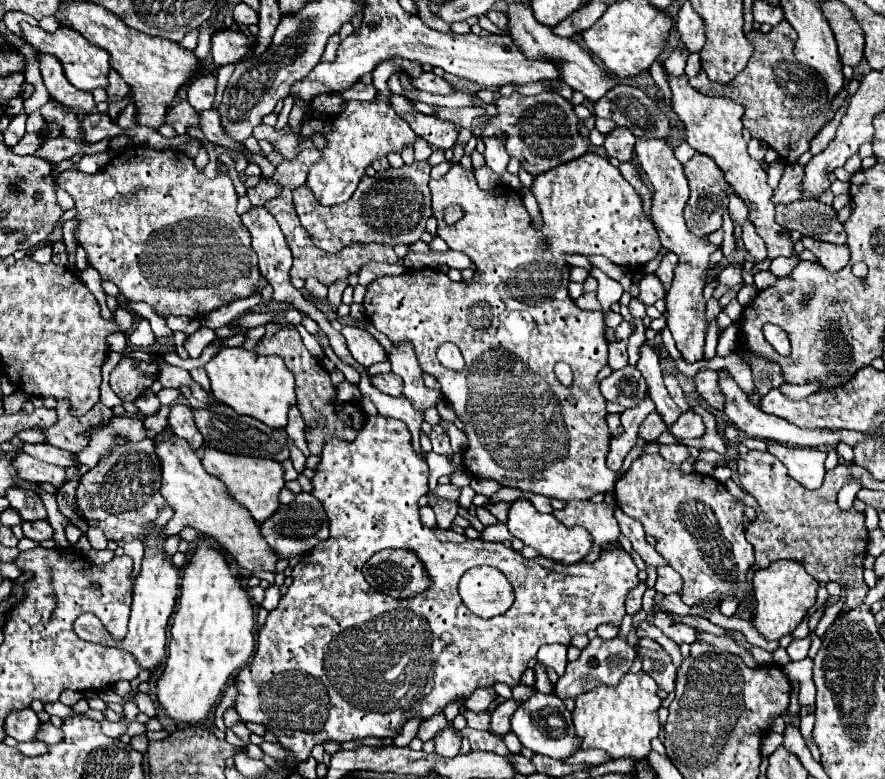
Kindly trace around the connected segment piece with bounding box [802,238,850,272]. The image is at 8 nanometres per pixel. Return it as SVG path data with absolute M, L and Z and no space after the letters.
M802 238L804 246L814 252L818 256L818 262L828 268L830 272L838 272L842 270L848 260L850 260L850 250L848 246L836 246L836 244L828 244L828 242L818 242L814 238Z

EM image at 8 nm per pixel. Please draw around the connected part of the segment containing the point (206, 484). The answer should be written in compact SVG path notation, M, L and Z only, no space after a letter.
M162 436L156 438L158 446L156 452L162 460L162 496L166 502L174 508L172 520L162 530L164 538L176 536L182 528L190 526L202 534L206 534L210 540L218 542L242 568L250 572L276 572L276 552L266 544L264 536L260 534L260 524L250 516L246 506L238 504L226 490L226 486L210 476L200 458L184 444L184 440L178 440L178 436L172 436L170 440L162 440Z

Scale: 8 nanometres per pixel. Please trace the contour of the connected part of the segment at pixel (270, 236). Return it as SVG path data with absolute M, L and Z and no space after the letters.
M252 208L250 212L242 214L242 222L244 222L244 226L248 228L248 232L250 232L250 236L252 236L252 248L254 248L256 254L258 254L260 272L262 272L262 276L268 280L268 284L274 288L272 300L292 304L296 310L300 310L302 314L306 314L308 318L312 318L312 320L320 326L320 330L328 336L332 350L334 350L346 364L352 364L358 372L364 372L364 368L360 368L360 366L350 358L350 352L348 352L348 348L346 348L346 340L344 340L344 336L342 336L340 332L336 332L336 330L330 326L326 314L320 312L310 300L306 300L306 298L302 296L300 290L296 290L296 288L290 284L290 276L288 276L288 272L290 272L290 268L292 268L292 252L290 252L290 248L288 248L288 244L286 244L286 240L284 240L284 234L282 234L278 222L272 218L272 214L268 214L266 208Z

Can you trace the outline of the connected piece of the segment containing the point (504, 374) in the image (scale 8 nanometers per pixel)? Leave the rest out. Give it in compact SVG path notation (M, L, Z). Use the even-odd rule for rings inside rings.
M588 152L542 172L534 178L532 186L543 219L540 230L534 228L522 204L522 196L510 186L498 184L486 192L478 188L474 172L464 170L460 164L454 164L442 178L430 180L438 236L452 250L470 256L476 266L476 278L468 284L452 282L446 274L432 268L404 272L402 276L384 276L368 286L364 308L366 318L384 332L392 344L410 342L416 348L422 370L440 382L446 402L464 422L468 450L464 450L462 458L464 468L472 476L564 502L590 500L594 494L612 492L618 480L618 474L606 466L612 434L606 424L606 398L600 394L600 382L596 378L608 364L608 342L604 340L604 314L580 310L568 294L570 268L566 254L602 254L626 270L636 270L656 258L662 244L650 216L644 212L640 194L622 178L618 168L604 162L598 154ZM450 204L464 208L464 218L454 226L448 226L442 218L444 208ZM444 342L452 342L460 348L466 360L462 372L448 370L438 362L436 350ZM556 362L566 362L574 370L572 388L566 388L556 378Z

